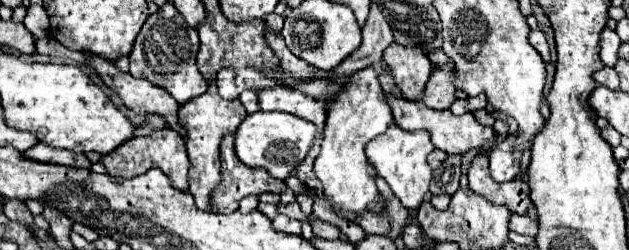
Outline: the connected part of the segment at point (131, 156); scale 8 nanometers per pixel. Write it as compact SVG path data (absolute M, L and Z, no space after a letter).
M164 127L164 129L156 129L152 135L148 137L134 137L130 141L126 141L122 147L118 147L116 151L108 153L102 157L100 161L108 175L112 177L136 177L136 175L142 175L146 173L148 169L152 167L158 167L162 169L168 179L172 181L172 185L180 191L188 191L188 157L186 157L186 139L178 133L178 131L172 131L170 127Z

